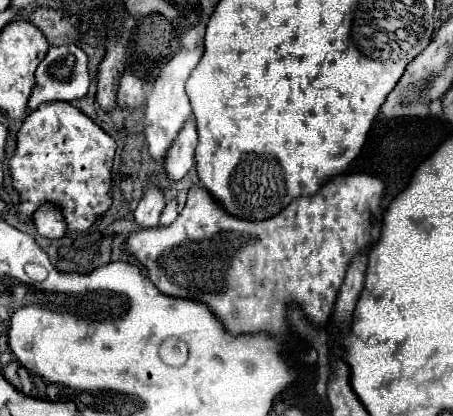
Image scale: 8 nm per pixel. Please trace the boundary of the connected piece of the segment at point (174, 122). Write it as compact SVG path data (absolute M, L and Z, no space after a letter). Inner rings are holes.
M192 47L192 49L180 49L160 71L158 79L152 85L152 91L146 97L146 111L144 111L144 123L148 123L144 127L144 135L148 141L148 149L150 155L154 157L156 163L162 163L168 147L172 145L174 137L178 135L180 127L186 123L186 119L192 115L190 109L190 101L188 95L184 91L184 83L190 77L192 69L198 65L198 61L202 59L204 49L202 47Z

